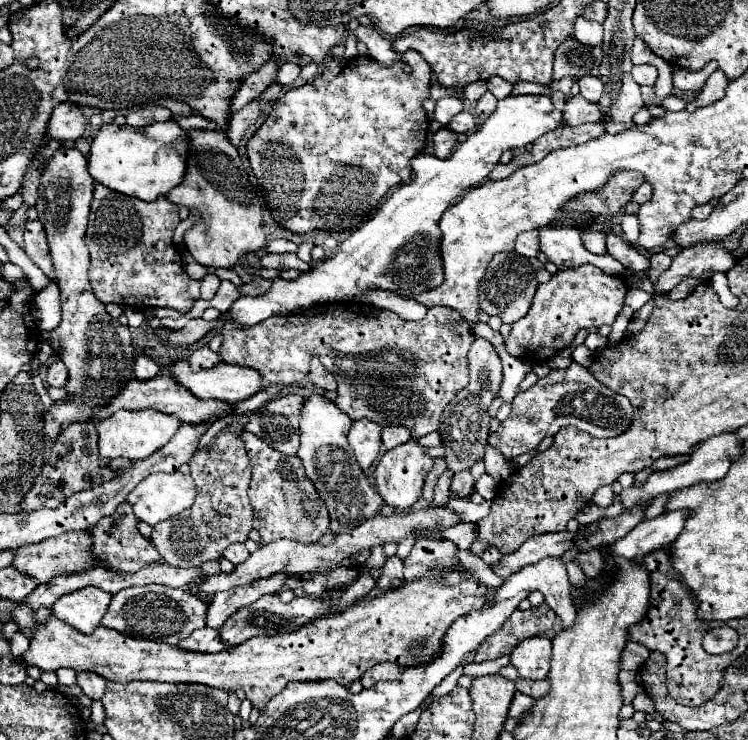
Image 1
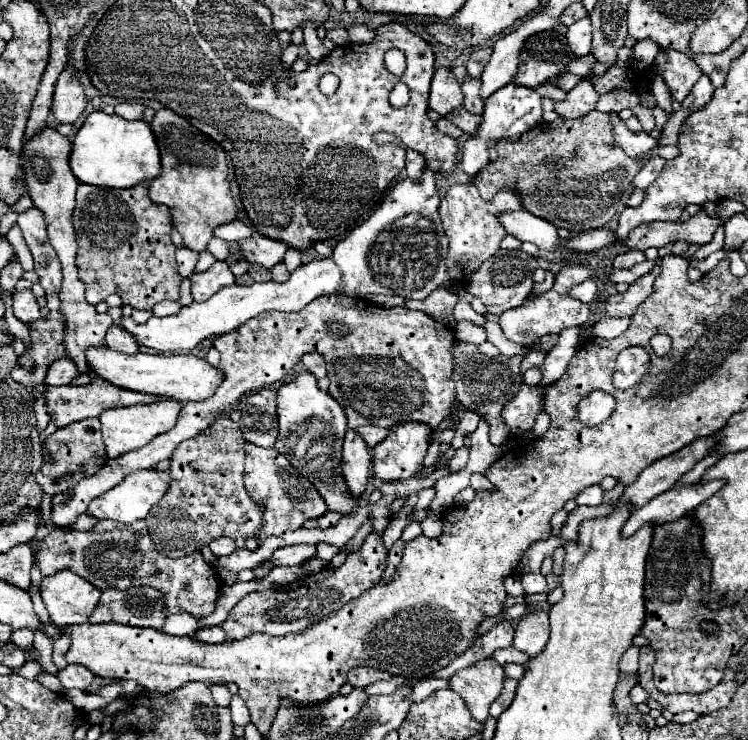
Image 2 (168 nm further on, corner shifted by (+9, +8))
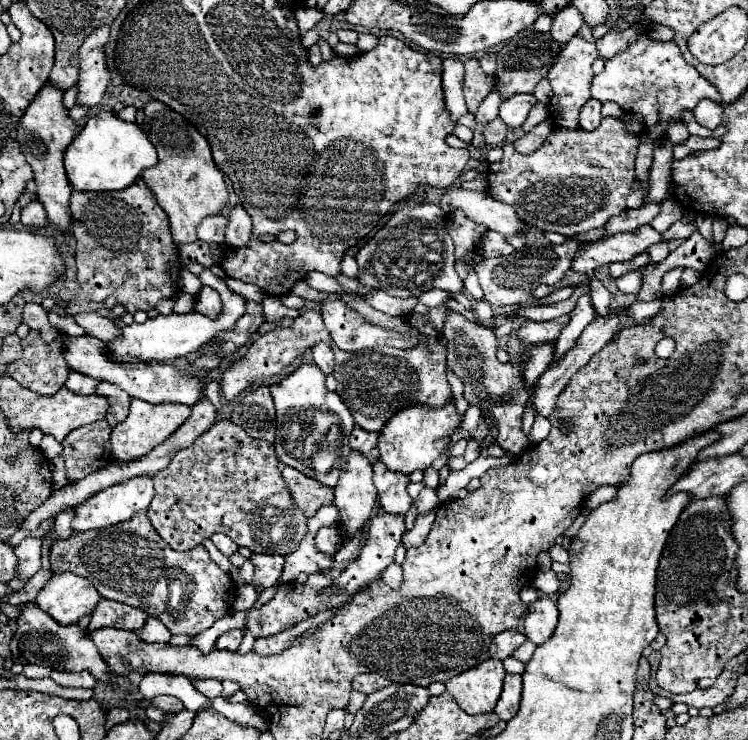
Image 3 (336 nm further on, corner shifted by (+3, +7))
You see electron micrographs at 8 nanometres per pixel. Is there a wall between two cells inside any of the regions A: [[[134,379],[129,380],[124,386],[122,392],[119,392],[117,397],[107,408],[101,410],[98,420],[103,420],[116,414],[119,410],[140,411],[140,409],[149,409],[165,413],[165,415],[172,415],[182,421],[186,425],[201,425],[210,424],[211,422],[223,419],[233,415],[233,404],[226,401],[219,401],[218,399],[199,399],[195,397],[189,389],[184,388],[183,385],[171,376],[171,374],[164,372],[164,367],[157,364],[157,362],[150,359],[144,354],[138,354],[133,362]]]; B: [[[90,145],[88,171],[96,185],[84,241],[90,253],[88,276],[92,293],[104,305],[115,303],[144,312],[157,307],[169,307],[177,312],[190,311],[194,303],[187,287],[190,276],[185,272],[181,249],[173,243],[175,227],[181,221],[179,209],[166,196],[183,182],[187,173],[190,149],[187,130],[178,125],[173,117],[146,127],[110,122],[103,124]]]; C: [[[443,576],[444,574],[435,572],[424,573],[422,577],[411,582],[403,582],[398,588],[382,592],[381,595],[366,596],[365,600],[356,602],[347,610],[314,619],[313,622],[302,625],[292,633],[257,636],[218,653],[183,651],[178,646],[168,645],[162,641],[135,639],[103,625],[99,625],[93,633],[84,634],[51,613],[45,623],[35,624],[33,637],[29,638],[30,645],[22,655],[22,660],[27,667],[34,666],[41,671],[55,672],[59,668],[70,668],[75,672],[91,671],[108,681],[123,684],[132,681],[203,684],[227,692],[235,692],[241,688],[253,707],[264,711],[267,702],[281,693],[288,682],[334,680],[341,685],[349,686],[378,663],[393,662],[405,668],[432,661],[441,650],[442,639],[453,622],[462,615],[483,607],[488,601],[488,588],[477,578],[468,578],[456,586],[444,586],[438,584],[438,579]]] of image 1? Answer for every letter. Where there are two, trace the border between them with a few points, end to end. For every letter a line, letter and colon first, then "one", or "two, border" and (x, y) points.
A: two, border (163, 372), (146, 380), (134, 378)
B: two, border (96, 183), (102, 183), (115, 191), (142, 200), (149, 201), (161, 195), (165, 196)
C: one

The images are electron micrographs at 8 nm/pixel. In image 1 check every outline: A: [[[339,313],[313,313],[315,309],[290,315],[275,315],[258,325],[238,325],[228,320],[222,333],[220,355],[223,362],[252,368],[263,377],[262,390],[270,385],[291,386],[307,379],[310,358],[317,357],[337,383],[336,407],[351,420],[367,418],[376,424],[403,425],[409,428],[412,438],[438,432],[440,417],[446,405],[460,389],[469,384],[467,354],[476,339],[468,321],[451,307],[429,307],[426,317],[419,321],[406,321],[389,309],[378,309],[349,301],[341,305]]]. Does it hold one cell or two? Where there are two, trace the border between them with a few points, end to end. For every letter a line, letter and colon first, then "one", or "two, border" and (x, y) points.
A: one

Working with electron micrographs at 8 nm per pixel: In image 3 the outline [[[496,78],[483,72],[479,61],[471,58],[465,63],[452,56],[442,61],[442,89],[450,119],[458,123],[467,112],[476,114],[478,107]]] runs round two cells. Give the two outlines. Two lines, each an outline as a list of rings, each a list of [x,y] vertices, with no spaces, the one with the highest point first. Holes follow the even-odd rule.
[[[452,56],[442,61],[442,89],[444,103],[450,119],[458,123],[461,116],[468,112],[463,93],[465,63]]]
[[[471,58],[465,62],[465,73],[463,78],[463,93],[468,112],[476,114],[478,107],[489,89],[493,88],[496,78],[483,72],[480,68],[479,61]]]

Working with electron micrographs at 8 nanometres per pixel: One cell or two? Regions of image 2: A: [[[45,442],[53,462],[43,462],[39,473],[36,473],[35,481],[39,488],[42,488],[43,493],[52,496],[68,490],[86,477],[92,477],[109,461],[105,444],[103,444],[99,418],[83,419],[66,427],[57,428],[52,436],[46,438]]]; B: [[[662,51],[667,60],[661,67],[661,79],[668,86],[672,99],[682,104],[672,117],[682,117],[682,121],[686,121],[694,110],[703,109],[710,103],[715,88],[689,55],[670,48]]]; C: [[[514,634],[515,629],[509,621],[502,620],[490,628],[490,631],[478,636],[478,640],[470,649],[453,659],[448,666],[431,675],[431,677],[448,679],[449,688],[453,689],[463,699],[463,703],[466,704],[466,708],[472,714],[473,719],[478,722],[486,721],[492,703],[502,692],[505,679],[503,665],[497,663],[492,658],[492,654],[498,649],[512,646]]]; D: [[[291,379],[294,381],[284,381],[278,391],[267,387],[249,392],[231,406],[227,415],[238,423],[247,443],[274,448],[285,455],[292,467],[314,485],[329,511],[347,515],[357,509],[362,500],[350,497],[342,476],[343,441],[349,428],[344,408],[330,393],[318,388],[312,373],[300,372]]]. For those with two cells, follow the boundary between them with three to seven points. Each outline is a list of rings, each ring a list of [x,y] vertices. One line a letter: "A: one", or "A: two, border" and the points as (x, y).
A: one
B: two, border (702, 73), (691, 89), (680, 103)
C: two, border (491, 658), (486, 657), (476, 660), (458, 670), (449, 680)
D: two, border (277, 391), (275, 396), (277, 437), (273, 443), (274, 447)

